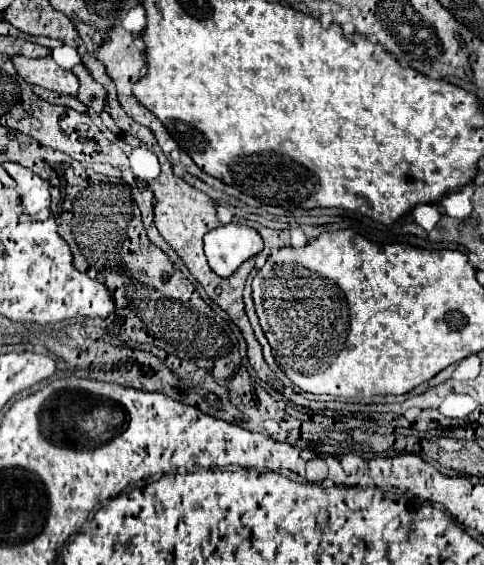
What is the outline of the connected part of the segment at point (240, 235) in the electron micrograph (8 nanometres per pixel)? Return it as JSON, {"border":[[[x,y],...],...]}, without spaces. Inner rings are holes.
{"border":[[[241,224],[217,226],[205,234],[205,256],[219,276],[231,276],[245,260],[263,250],[257,230]]]}

